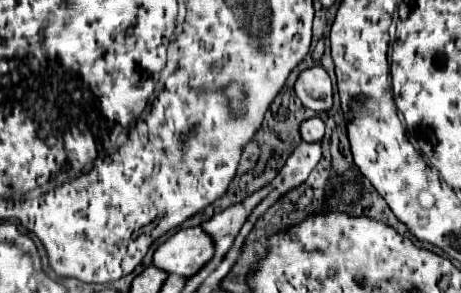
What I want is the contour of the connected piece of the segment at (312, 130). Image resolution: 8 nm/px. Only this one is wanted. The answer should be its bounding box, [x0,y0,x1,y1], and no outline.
[301,117,325,143]

